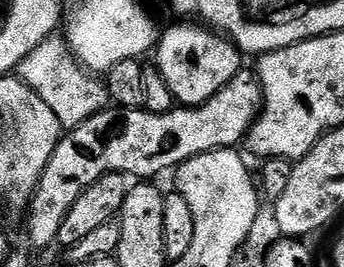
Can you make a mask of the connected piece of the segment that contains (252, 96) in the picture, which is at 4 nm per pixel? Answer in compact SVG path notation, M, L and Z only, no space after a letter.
M242 70L235 74L235 78L231 78L231 82L227 86L223 86L223 90L219 90L212 98L205 104L198 104L196 106L174 106L167 113L149 113L143 108L118 108L114 107L112 110L104 110L95 113L93 117L87 118L81 125L75 126L73 129L66 131L62 135L61 140L55 146L55 150L51 154L51 158L47 162L47 166L43 170L43 174L39 178L37 188L33 191L33 197L29 200L27 215L29 217L25 220L25 232L29 235L29 244L33 248L49 248L57 244L57 235L59 234L59 226L63 224L63 218L67 216L71 206L80 198L85 192L85 189L90 188L95 182L99 182L99 178L110 176L113 172L120 172L130 178L157 178L160 172L176 169L177 165L187 162L192 156L198 156L204 152L218 152L221 148L230 150L238 147L237 143L244 141L249 134L249 128L256 120L258 112L261 110L261 84L252 71Z

